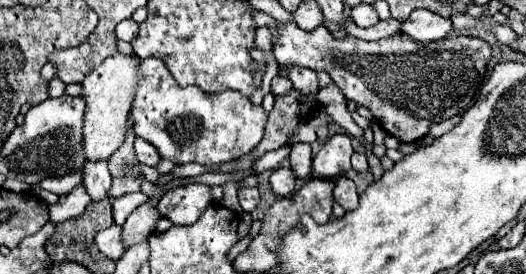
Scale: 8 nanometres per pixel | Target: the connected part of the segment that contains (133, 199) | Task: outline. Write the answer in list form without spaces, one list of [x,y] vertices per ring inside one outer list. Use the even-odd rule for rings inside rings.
[[[132,193],[132,195],[124,195],[120,199],[114,199],[112,201],[112,207],[114,207],[114,223],[116,225],[124,225],[124,221],[128,219],[128,215],[140,205],[144,203],[148,197],[144,193]]]

